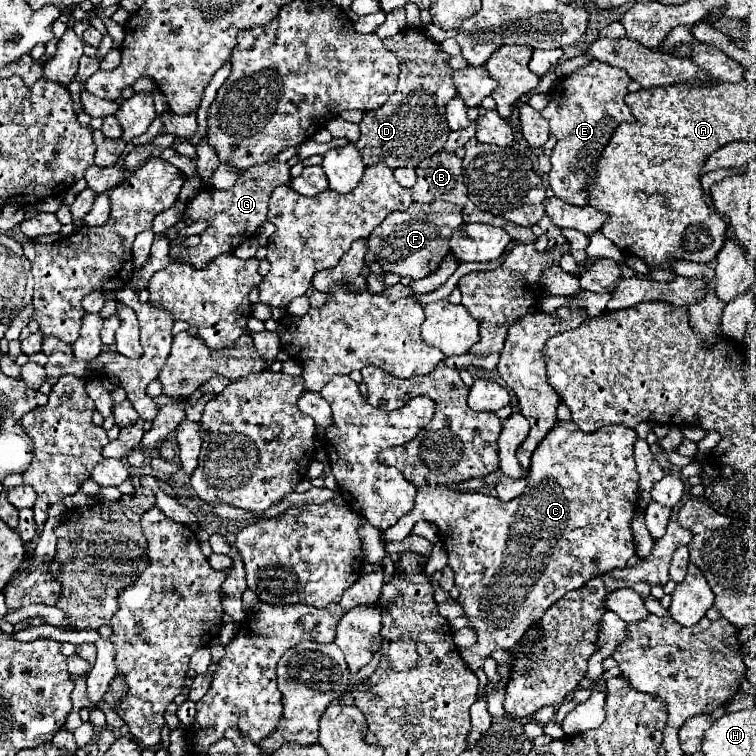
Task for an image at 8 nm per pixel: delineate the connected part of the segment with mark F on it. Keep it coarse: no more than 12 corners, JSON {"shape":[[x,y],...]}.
{"shape":[[412,203],[368,237],[366,267],[434,273],[462,207]]}

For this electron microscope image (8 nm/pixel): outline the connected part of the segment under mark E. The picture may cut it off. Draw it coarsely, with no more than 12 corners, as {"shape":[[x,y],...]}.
{"shape":[[590,61],[560,79],[542,117],[548,183],[588,205],[588,179],[620,123],[624,69]]}

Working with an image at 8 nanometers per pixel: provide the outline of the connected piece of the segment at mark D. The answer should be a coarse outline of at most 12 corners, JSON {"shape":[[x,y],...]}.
{"shape":[[420,29],[386,37],[396,93],[360,121],[366,167],[416,167],[448,139],[448,55]]}

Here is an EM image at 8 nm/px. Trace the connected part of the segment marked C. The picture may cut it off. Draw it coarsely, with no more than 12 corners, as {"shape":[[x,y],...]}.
{"shape":[[556,421],[504,503],[420,487],[474,671],[634,551],[634,429]]}

